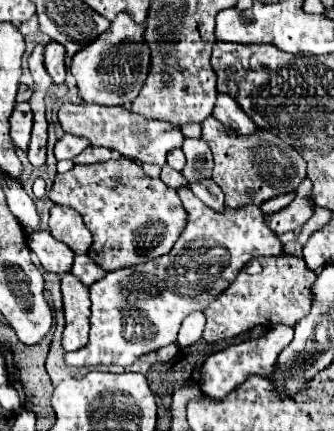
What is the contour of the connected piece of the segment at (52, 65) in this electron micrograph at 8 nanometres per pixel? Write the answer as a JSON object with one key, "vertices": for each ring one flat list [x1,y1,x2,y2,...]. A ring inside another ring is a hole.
{"vertices":[[50,41,46,45,46,53,44,53,44,65,52,77,54,83,64,83,64,77,66,77,66,49,56,43,56,41]]}

